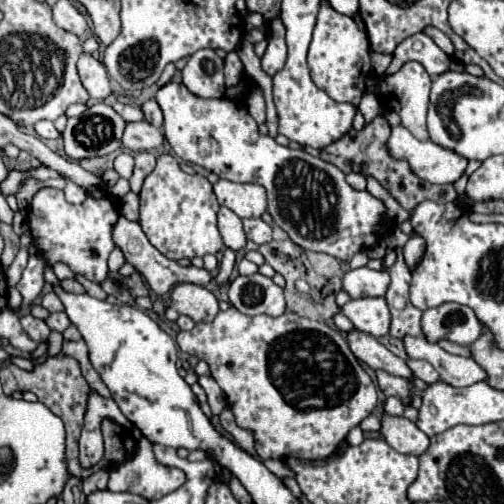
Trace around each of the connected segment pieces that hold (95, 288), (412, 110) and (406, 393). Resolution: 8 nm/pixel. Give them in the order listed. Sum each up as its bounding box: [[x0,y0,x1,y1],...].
[[75,276,107,300],[367,62,431,140],[377,370,411,406]]

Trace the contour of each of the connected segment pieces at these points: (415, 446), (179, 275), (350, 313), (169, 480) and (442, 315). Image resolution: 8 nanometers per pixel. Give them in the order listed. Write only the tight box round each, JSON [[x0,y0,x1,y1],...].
[[381,414,429,454],[113,218,211,294],[341,298,391,338],[107,438,187,500],[421,302,483,346]]

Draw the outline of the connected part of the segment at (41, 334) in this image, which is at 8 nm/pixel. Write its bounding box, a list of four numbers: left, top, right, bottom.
[21,314,51,342]

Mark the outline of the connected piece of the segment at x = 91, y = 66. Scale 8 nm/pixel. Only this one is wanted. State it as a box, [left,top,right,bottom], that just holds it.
[77,54,111,100]

